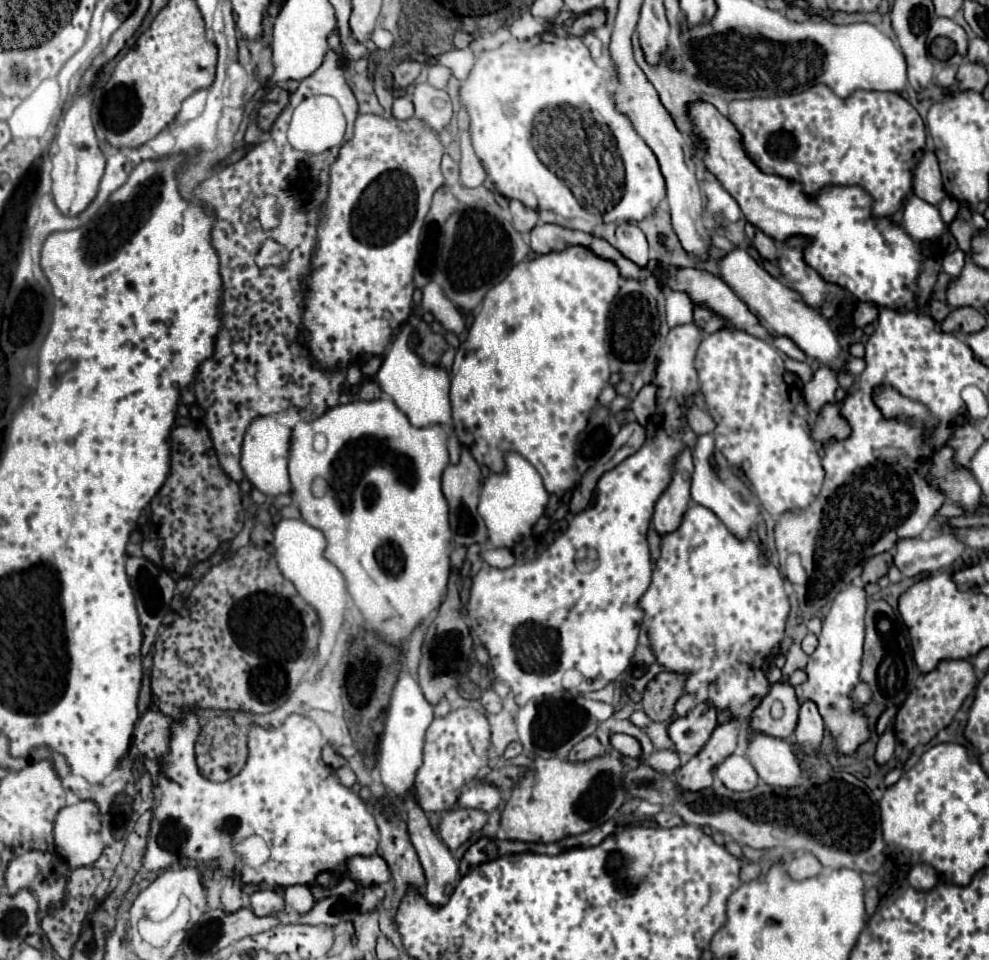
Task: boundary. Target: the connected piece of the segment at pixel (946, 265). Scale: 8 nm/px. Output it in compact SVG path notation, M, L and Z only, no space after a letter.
M955 250L953 254L949 254L943 260L943 272L947 272L951 278L957 278L961 274L961 268L963 268L963 252L961 250Z

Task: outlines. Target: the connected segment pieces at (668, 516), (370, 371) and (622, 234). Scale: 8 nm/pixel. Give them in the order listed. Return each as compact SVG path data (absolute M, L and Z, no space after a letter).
M685 448L677 462L675 462L675 474L669 484L669 488L661 494L661 498L655 504L653 512L653 528L659 536L671 534L681 526L681 520L689 508L689 488L691 488L691 476L693 476L693 460L691 450Z
M375 356L375 358L369 358L369 360L367 360L367 362L361 366L361 372L365 374L365 378L373 378L373 374L379 370L381 362L383 362L383 356Z
M631 222L619 224L617 232L617 242L615 248L631 262L635 262L639 268L645 268L649 264L649 246L645 234Z

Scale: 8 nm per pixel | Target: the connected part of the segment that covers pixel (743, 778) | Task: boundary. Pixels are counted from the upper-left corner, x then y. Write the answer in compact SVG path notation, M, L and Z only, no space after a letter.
M729 756L719 768L717 768L717 774L715 774L729 790L735 790L735 792L747 792L747 790L753 790L759 782L759 776L757 772L753 770L753 764L745 758L745 756Z

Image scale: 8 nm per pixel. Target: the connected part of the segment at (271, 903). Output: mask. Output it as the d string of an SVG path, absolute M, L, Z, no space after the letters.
M261 890L261 892L251 894L251 910L257 916L281 914L283 912L283 900L273 890Z

